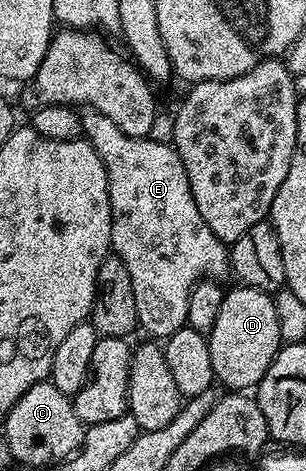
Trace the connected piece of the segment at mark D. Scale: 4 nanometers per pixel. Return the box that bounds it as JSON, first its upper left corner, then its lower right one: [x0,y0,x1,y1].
[208,286,284,390]

